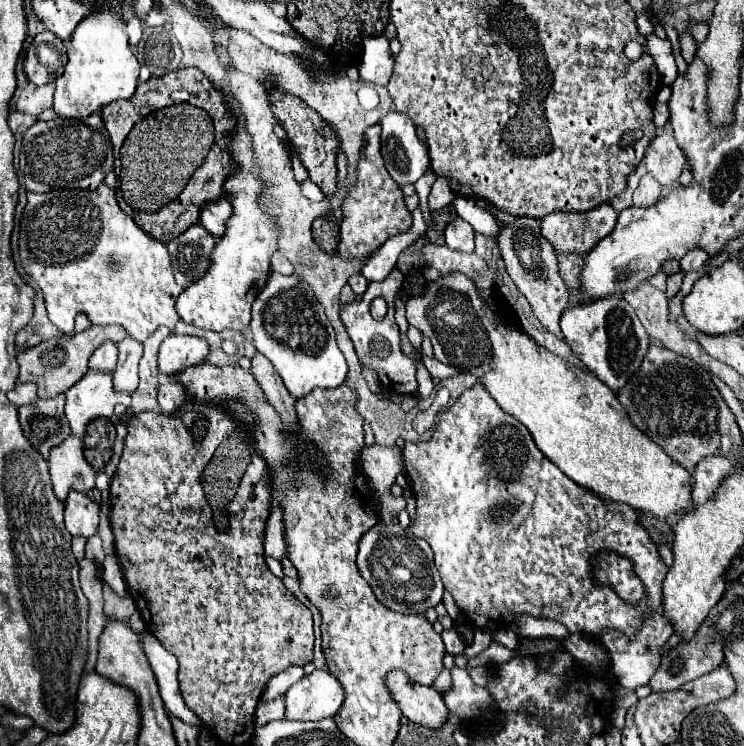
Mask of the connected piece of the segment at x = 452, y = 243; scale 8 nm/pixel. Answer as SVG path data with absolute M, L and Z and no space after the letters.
M456 220L446 226L446 244L452 250L474 252L474 230L468 222Z

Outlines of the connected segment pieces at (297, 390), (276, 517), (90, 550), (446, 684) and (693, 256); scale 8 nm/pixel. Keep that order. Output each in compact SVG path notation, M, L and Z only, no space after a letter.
M272 272L264 290L256 296L252 306L252 340L260 354L264 354L282 376L286 388L294 398L306 396L316 386L336 388L346 380L346 360L334 336L334 328L324 314L316 294L296 278Z
M274 508L270 512L270 516L268 516L268 520L266 520L264 550L266 550L268 556L274 556L276 560L286 556L286 548L284 548L284 524L282 524L278 508Z
M94 534L92 538L88 538L86 540L86 558L92 562L92 564L96 564L96 566L100 566L100 562L104 562L104 550L102 550L102 540L100 540L100 536L98 534Z
M443 669L438 678L434 681L434 688L441 694L446 693L452 687L450 670Z
M692 250L692 252L688 252L682 260L680 260L680 268L682 268L682 272L684 274L688 274L688 272L698 272L698 270L702 270L704 268L704 262L708 260L708 254L704 252L704 250Z

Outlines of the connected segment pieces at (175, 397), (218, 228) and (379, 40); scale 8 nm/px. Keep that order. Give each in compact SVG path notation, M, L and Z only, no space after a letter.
M162 376L158 402L160 402L164 414L170 414L170 416L178 414L180 408L186 404L186 392L184 392L182 384L178 384L176 380L172 380L168 376Z
M220 198L216 202L206 202L206 206L200 212L200 224L216 238L220 238L226 230L226 220L232 214L232 206Z
M370 36L364 40L364 56L358 64L360 80L386 86L394 68L390 44L384 36Z

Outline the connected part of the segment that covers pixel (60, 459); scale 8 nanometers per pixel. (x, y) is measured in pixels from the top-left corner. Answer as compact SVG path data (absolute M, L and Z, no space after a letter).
M70 436L60 446L54 446L50 450L48 470L54 494L62 502L66 500L70 490L80 490L82 494L86 494L88 490L94 488L96 472L84 458L80 438Z

